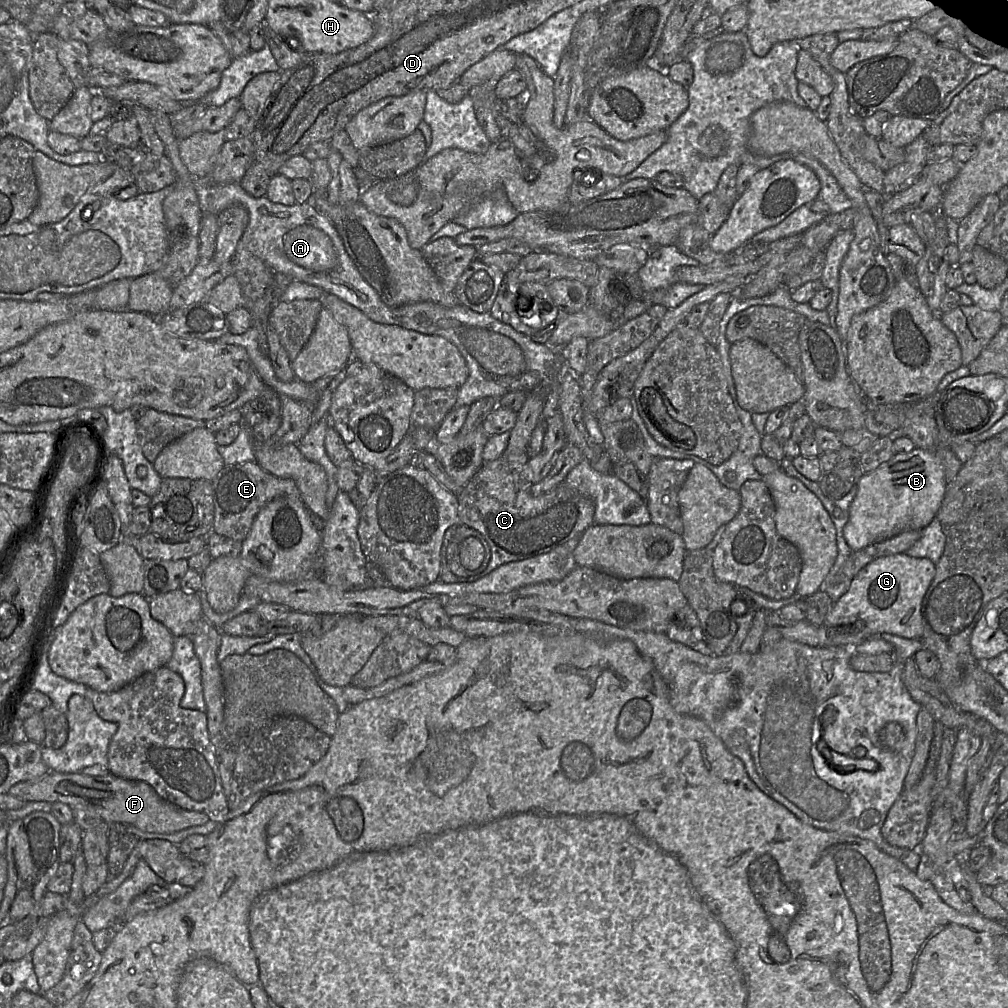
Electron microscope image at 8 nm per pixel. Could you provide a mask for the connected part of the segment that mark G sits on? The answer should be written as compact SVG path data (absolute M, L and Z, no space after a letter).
M905 553L878 558L851 579L849 589L833 603L823 625L827 630L837 632L847 632L850 628L851 635L882 635L887 632L921 640L922 601L935 573L936 564L927 558Z

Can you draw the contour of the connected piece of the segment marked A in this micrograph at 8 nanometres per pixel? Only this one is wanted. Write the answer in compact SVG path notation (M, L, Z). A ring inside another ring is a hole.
M239 183L225 184L218 189L220 196L215 196L207 190L198 192L199 207L205 209L205 214L218 215L226 208L234 205L243 206L249 215L249 222L242 234L241 241L249 252L264 261L276 274L289 280L303 282L317 286L324 291L334 294L348 304L361 310L369 319L385 325L396 325L423 334L438 335L452 342L464 357L469 375L465 383L459 388L458 398L454 408L471 406L484 397L501 398L507 393L525 391L531 393L550 379L557 367L561 366L563 357L560 351L551 349L546 344L534 342L530 337L518 332L512 326L494 318L489 312L478 313L467 306L458 303L453 307L446 307L434 302L425 301L391 307L386 305L361 276L354 262L347 253L344 242L332 222L320 213L311 201L284 205L271 202L266 196L253 197L249 195Z

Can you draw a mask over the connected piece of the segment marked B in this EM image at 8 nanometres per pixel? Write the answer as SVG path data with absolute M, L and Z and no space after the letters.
M915 448L909 453L895 454L874 471L864 473L858 481L857 493L849 507L848 521L843 528L846 543L852 551L857 551L904 531L922 530L936 517L946 491L943 466L932 452Z

